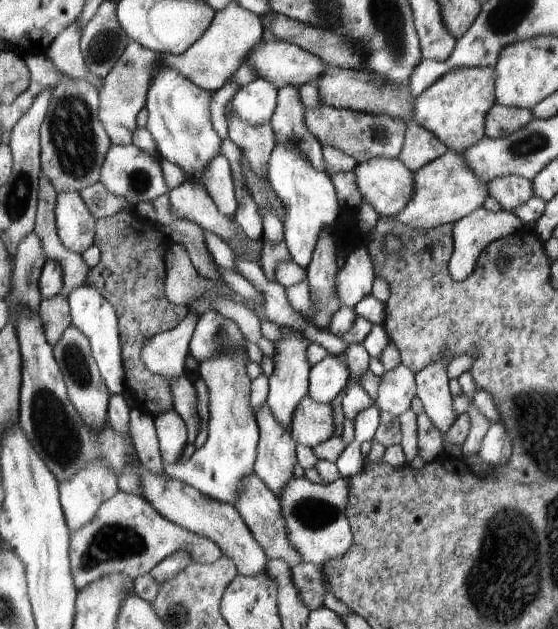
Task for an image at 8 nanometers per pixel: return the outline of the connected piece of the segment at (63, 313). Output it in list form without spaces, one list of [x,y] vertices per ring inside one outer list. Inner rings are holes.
[[[61,295],[55,296],[51,300],[41,297],[38,316],[43,324],[45,338],[52,347],[61,340],[63,332],[72,324],[69,303]]]

